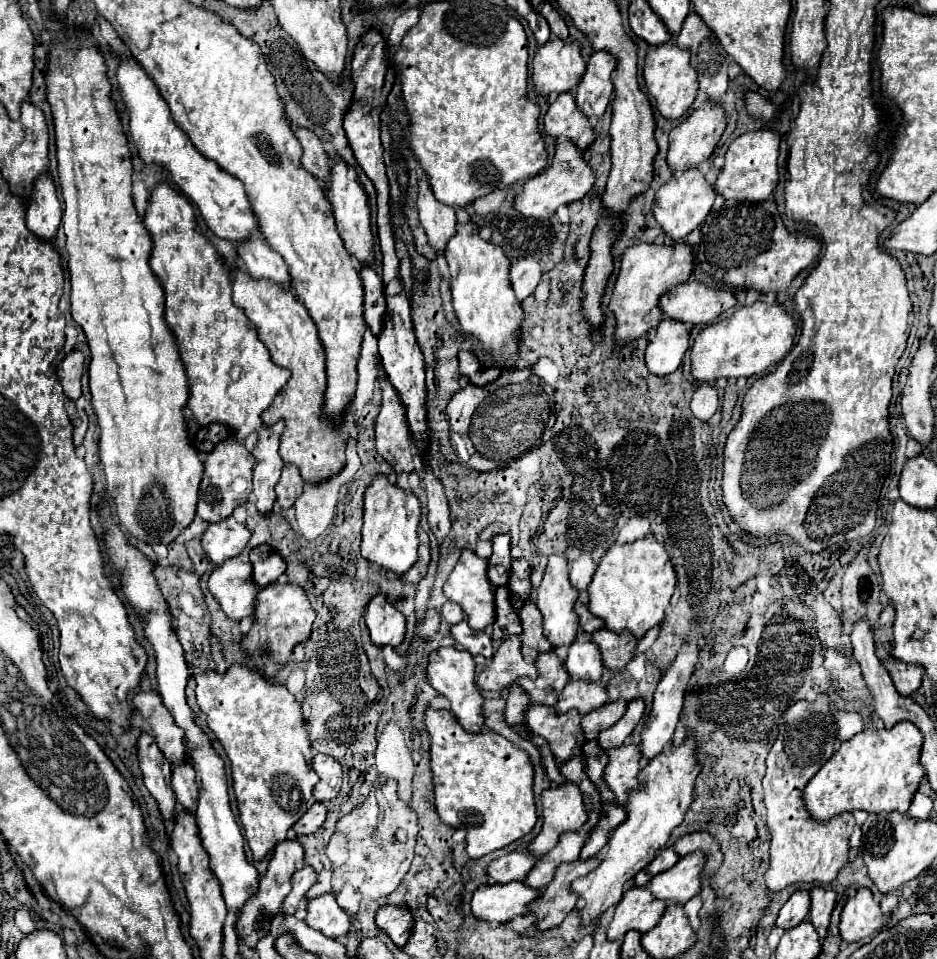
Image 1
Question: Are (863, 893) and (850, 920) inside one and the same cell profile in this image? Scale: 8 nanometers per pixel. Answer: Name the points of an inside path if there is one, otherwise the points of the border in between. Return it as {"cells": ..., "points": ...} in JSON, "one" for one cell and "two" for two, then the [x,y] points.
{"cells":"one","points":[[857,917]]}

